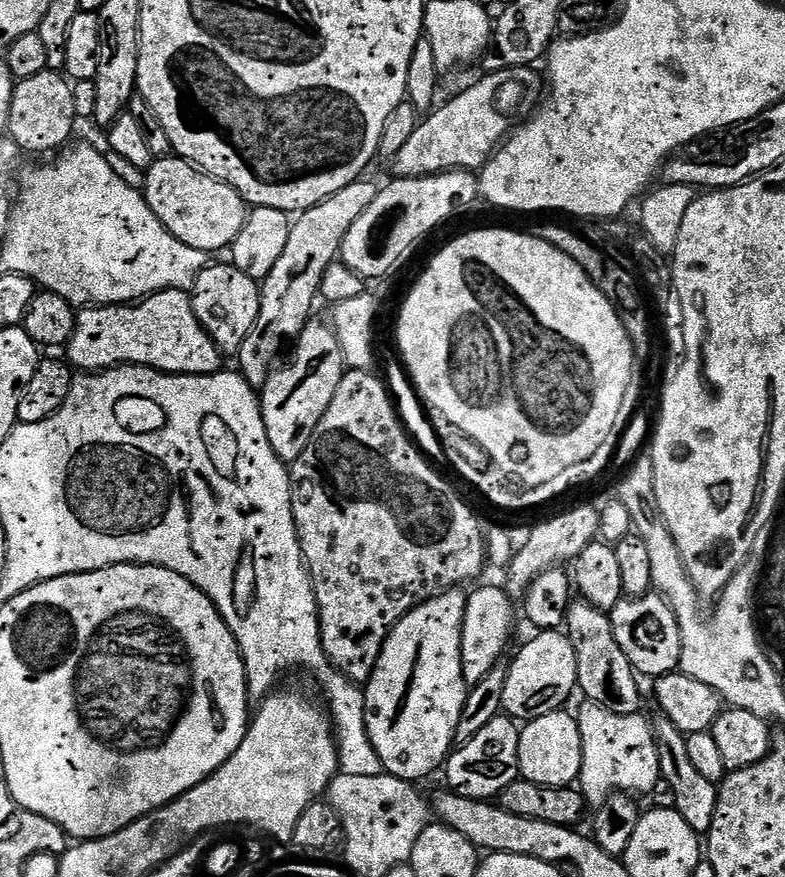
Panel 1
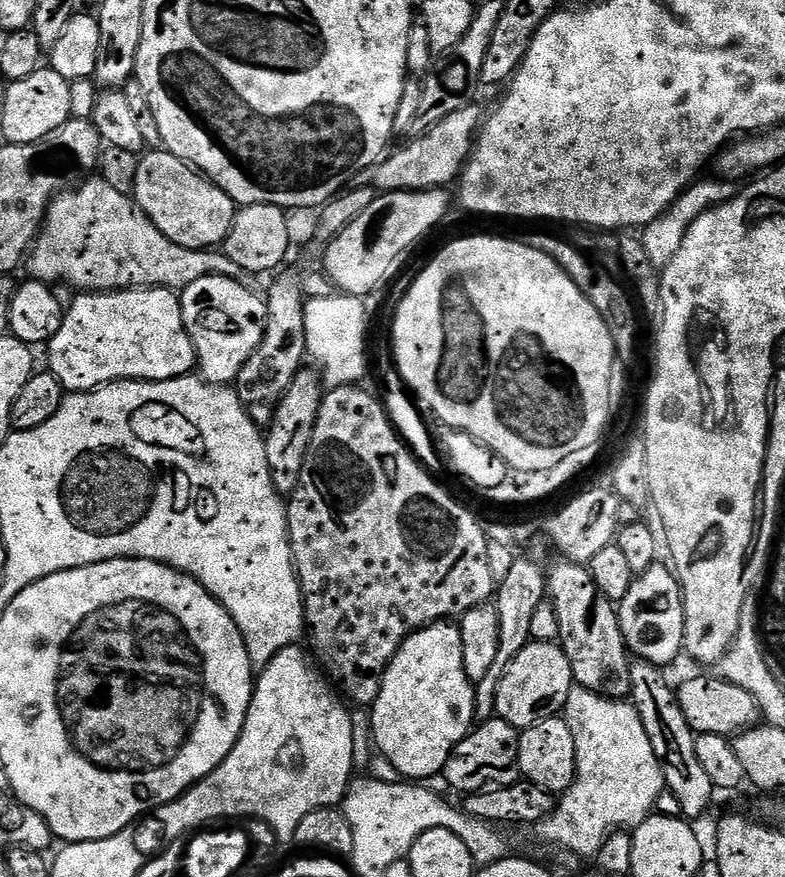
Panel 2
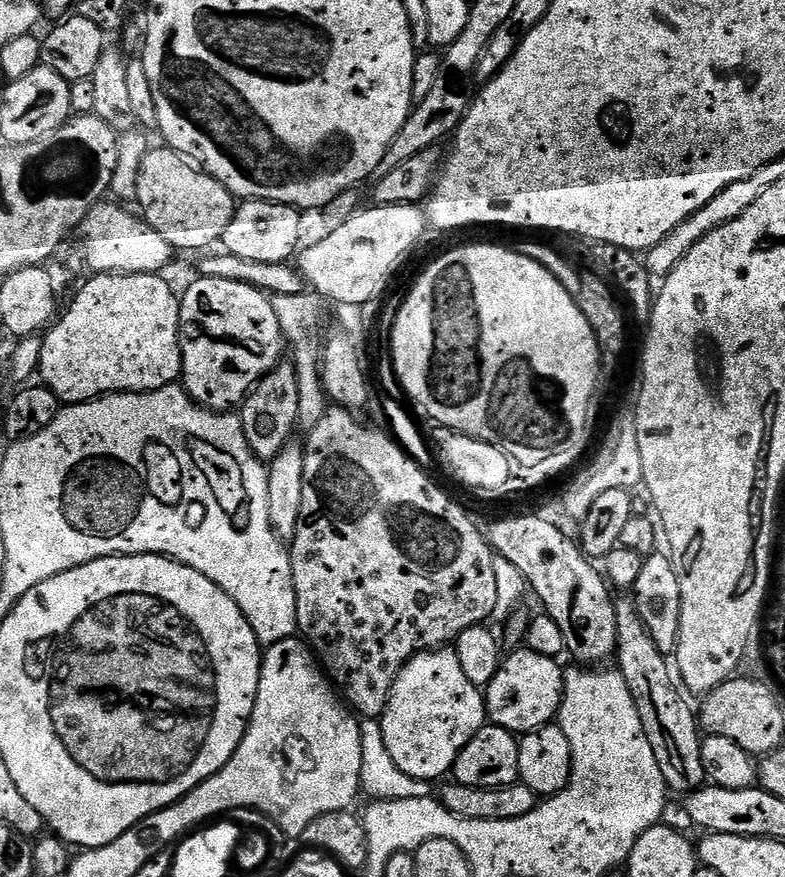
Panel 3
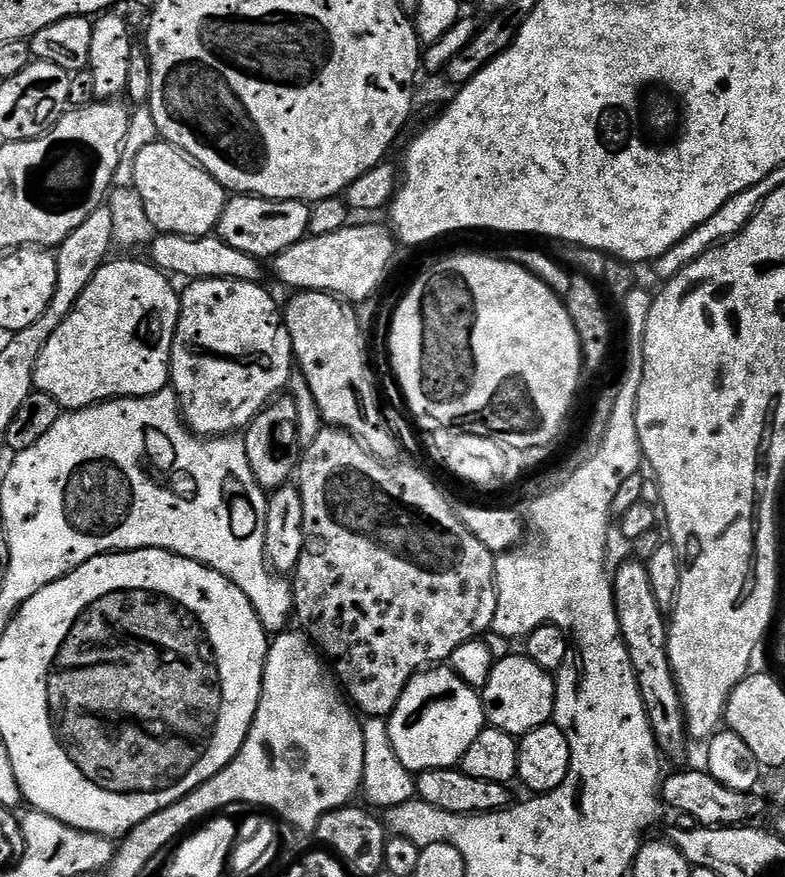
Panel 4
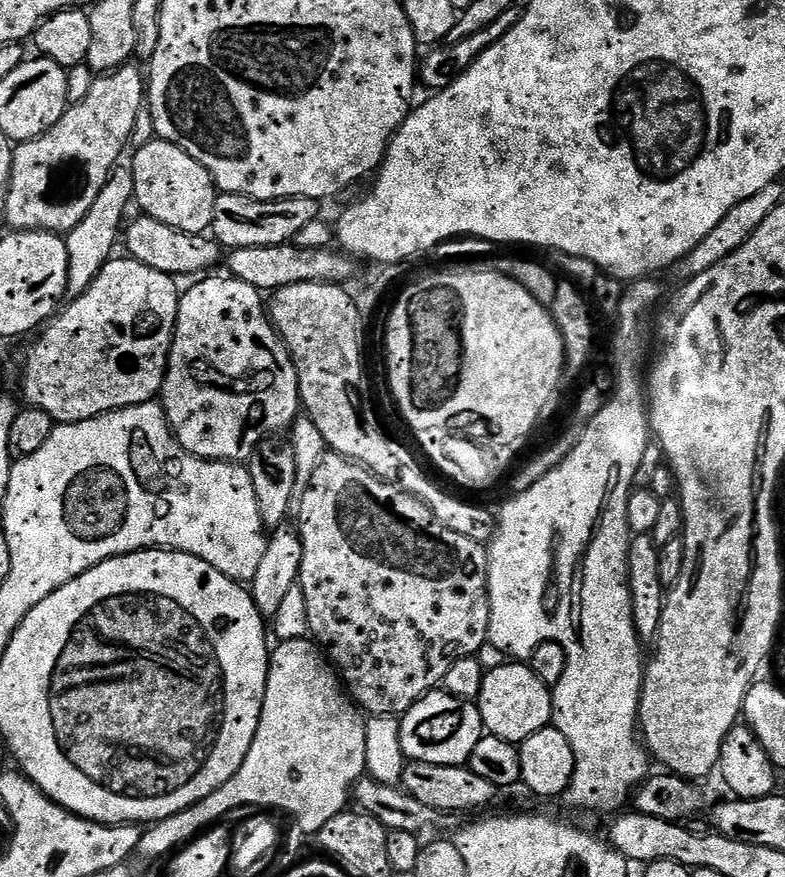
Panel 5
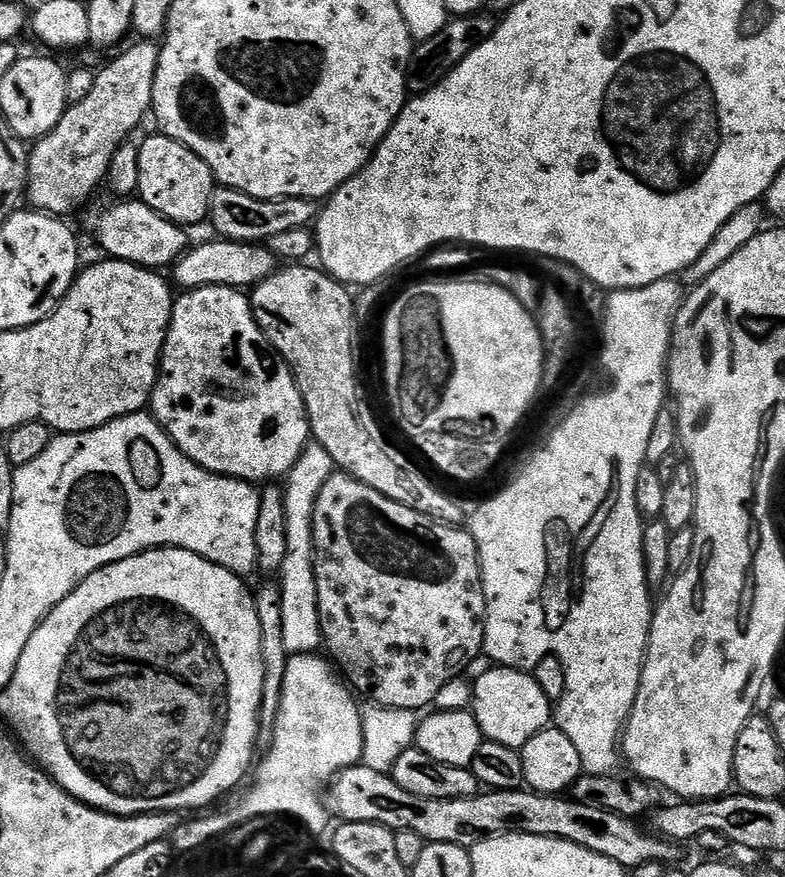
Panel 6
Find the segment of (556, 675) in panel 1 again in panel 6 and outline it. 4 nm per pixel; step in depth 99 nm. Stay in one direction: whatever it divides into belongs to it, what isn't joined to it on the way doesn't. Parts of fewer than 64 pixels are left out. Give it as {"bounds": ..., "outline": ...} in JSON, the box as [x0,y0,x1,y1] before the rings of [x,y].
{"bounds":[470,666,554,750],"outline":[[[492,666],[489,669],[489,672],[482,673],[472,684],[470,711],[475,716],[480,727],[480,735],[485,741],[519,750],[524,747],[526,742],[530,742],[530,738],[534,738],[534,734],[538,734],[542,729],[549,727],[554,716],[553,701],[548,700],[546,694],[542,694],[542,688],[527,671],[499,666]]]}

